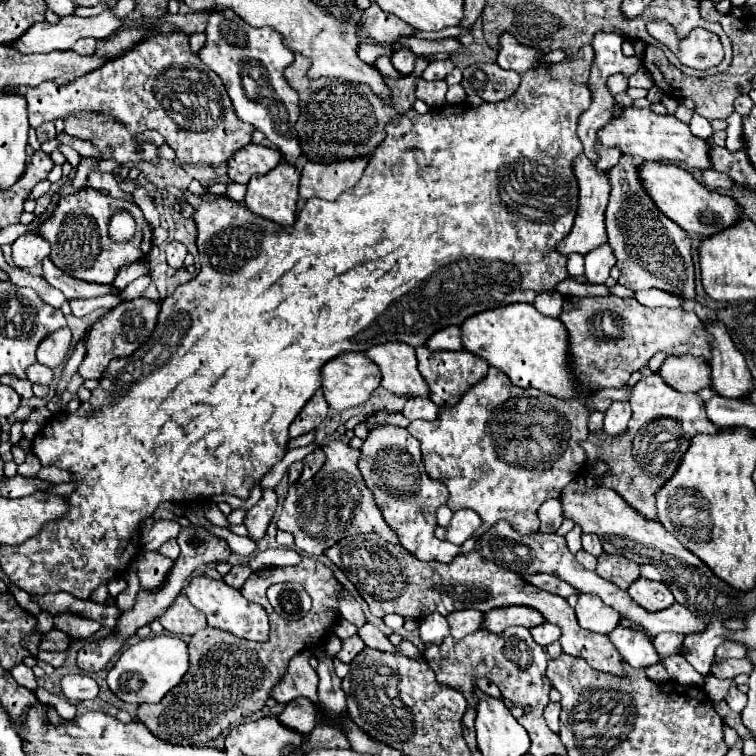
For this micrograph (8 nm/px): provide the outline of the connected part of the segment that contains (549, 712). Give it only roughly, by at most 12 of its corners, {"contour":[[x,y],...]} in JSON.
{"contour":[[560,703],[545,707],[545,721],[553,733],[560,729]]}

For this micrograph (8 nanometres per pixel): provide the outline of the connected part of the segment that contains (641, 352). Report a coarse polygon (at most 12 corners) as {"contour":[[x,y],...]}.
{"contour":[[567,297],[577,391],[623,387],[655,353],[711,361],[695,313]]}

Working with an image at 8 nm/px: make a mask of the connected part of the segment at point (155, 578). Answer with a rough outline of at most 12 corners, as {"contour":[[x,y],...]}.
{"contour":[[159,553],[137,557],[143,591],[159,589],[173,561]]}

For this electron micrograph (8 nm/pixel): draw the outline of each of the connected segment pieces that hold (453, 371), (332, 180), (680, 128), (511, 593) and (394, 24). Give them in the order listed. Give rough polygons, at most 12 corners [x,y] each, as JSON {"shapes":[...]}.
{"shapes":[[[417,349],[437,407],[453,407],[487,375],[467,351]],[[371,155],[307,161],[299,197],[335,201],[363,175]],[[623,107],[597,131],[639,161],[709,169],[709,141],[651,109]],[[379,535],[325,555],[375,617],[537,609],[561,649],[625,675],[607,635],[581,631],[569,603],[479,551],[419,561]],[[375,3],[363,11],[357,35],[375,43],[393,43],[411,37],[395,15]]]}

